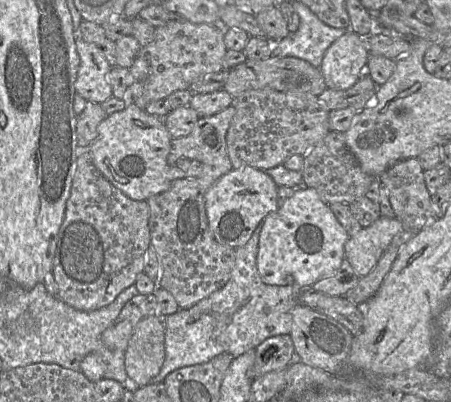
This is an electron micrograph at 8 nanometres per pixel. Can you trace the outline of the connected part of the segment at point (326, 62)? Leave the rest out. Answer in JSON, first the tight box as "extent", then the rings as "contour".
{"extent":[319,31,370,90],"contour":[[[348,31],[326,50],[319,67],[327,88],[347,90],[366,74],[370,52],[365,38]]]}

